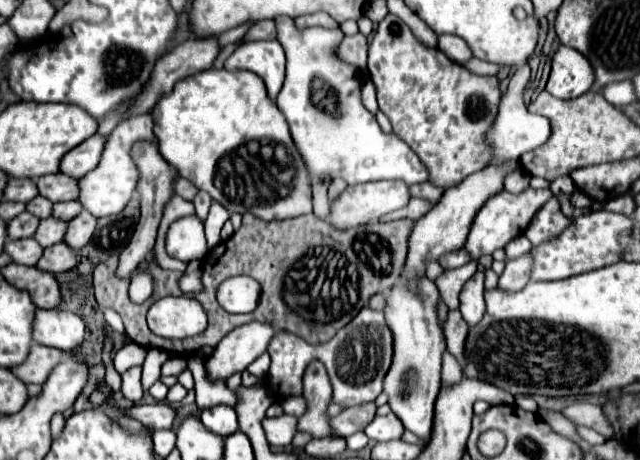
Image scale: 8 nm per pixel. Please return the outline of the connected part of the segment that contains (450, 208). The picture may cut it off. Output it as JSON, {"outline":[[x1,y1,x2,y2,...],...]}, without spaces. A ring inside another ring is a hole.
{"outline":[[509,161,509,163,501,163,501,165,489,165,473,175,469,175,467,179,463,179,461,183,445,189,443,197,439,199,439,203,427,213,423,215,419,221,415,221,415,227,411,231,409,237,409,255,407,255,407,263,403,269,403,279,409,283,417,283,421,281,421,277,425,275,427,263,429,261,439,261,445,253,457,251,463,247,473,215,479,211,479,207,497,191,503,189,503,177,507,171,519,167,519,161]]}

